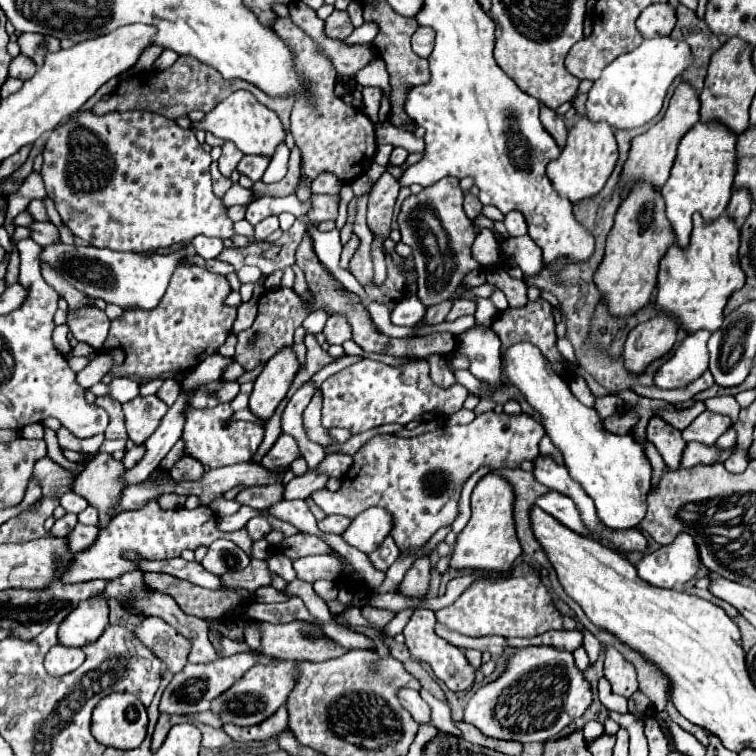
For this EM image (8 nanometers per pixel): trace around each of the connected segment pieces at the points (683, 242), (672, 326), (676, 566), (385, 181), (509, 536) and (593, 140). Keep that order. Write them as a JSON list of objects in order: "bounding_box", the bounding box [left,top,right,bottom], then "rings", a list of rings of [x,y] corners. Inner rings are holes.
[{"bounding_box":[661,121,737,247],"rings":[[[699,121],[683,135],[669,181],[661,189],[667,203],[667,217],[681,247],[687,247],[689,243],[693,229],[691,217],[695,211],[701,213],[705,221],[713,221],[723,215],[733,191],[733,175],[737,171],[735,143],[737,135],[717,121]]]},{"bounding_box":[625,315,679,373],"rings":[[[657,315],[635,329],[631,329],[625,341],[625,367],[633,373],[641,373],[651,361],[663,357],[677,339],[679,325],[669,315]]]},{"bounding_box":[637,535,699,589],"rings":[[[677,535],[673,545],[661,547],[637,563],[637,575],[645,583],[663,589],[675,589],[677,585],[691,581],[697,569],[699,553],[689,535]]]},{"bounding_box":[367,173,401,239],"rings":[[[383,173],[381,179],[373,185],[373,191],[369,195],[367,205],[367,225],[371,231],[375,231],[375,239],[387,239],[391,231],[391,219],[393,219],[393,207],[397,201],[401,185],[397,179],[393,179],[389,173]]]},{"bounding_box":[451,473,521,573],"rings":[[[497,473],[485,475],[473,489],[471,511],[473,515],[467,527],[457,535],[451,567],[507,573],[521,555],[521,545],[513,523],[513,487],[509,487],[509,483],[505,483],[505,479],[501,479]]]},{"bounding_box":[547,117,617,203],"rings":[[[583,117],[569,131],[567,145],[561,151],[559,159],[547,165],[547,177],[561,197],[567,197],[571,203],[579,203],[597,195],[603,189],[609,175],[613,173],[617,157],[617,143],[611,127],[607,127],[607,123],[591,123],[587,117]]]}]

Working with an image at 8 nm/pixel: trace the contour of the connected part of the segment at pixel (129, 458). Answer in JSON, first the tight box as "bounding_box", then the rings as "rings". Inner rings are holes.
{"bounding_box":[123,445,145,469],"rings":[[[143,445],[129,449],[129,451],[125,453],[125,457],[123,457],[123,465],[125,465],[125,469],[129,469],[129,467],[137,465],[137,461],[143,457],[143,453],[145,453],[145,451],[143,451]]]}

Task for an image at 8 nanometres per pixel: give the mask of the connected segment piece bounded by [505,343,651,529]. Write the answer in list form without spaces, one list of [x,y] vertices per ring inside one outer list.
[[[531,343],[509,347],[505,365],[507,379],[519,387],[529,405],[541,413],[547,435],[561,449],[571,477],[579,481],[593,499],[601,523],[609,529],[639,527],[647,511],[647,493],[651,489],[651,465],[643,455],[641,445],[633,437],[605,431],[597,411],[577,401],[567,381],[551,369],[541,351]]]

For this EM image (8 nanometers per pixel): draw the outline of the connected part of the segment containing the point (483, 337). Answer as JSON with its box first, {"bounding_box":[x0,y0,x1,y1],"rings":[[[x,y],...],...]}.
{"bounding_box":[457,327,501,393],"rings":[[[473,327],[457,337],[457,351],[471,359],[469,371],[479,381],[487,383],[491,393],[495,393],[501,387],[499,345],[501,341],[493,333],[493,329]]]}

